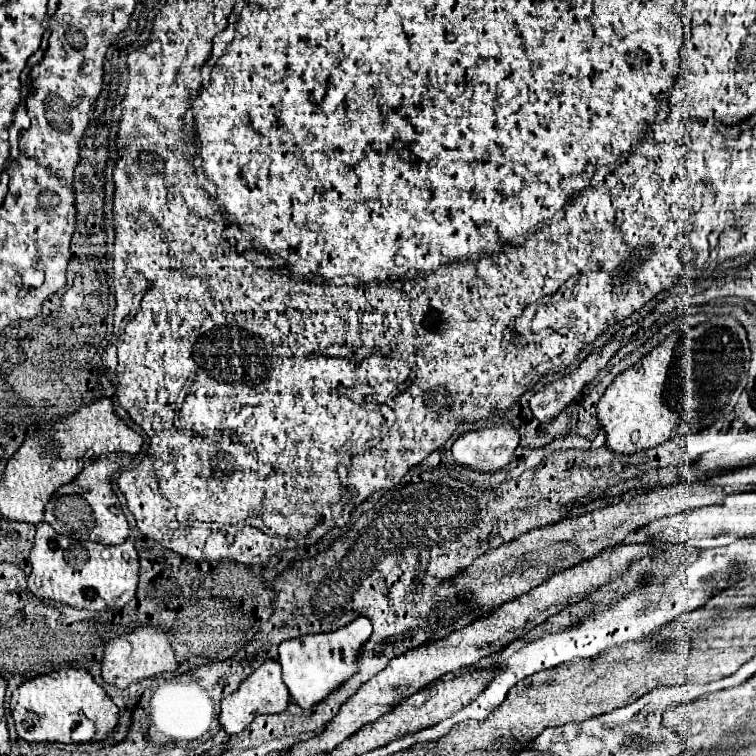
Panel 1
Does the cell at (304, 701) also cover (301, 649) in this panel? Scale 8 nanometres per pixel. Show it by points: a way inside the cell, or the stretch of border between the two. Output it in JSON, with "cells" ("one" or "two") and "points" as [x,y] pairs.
{"cells":"one","points":[[309,676]]}

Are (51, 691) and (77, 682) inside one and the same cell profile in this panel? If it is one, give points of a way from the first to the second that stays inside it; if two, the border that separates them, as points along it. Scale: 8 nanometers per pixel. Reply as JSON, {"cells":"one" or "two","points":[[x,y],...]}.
{"cells":"one","points":[[64,690]]}

